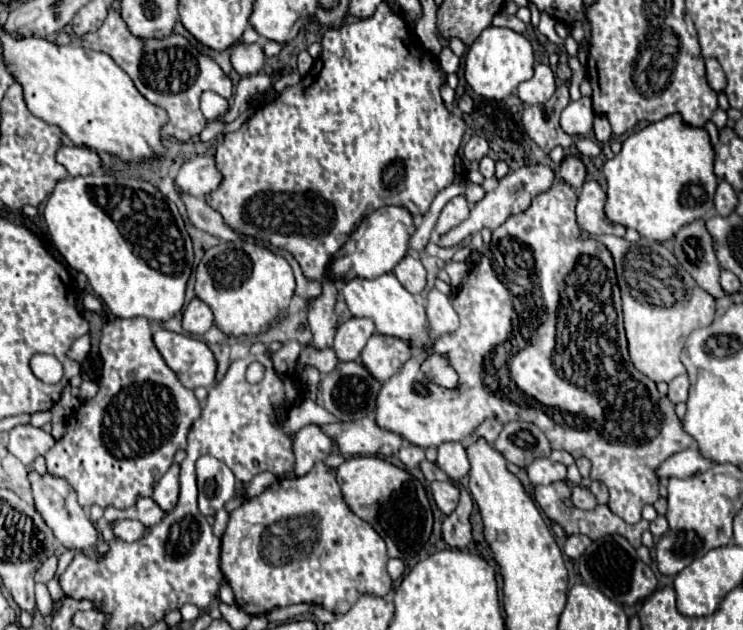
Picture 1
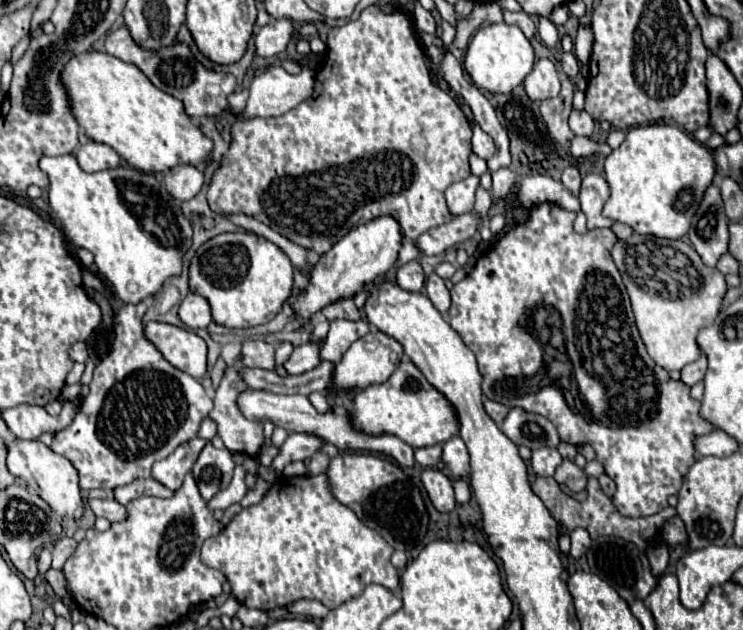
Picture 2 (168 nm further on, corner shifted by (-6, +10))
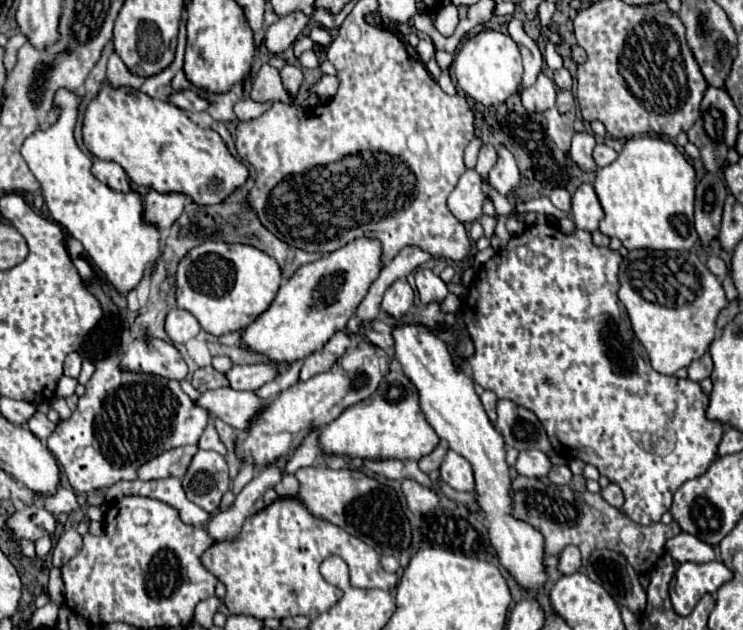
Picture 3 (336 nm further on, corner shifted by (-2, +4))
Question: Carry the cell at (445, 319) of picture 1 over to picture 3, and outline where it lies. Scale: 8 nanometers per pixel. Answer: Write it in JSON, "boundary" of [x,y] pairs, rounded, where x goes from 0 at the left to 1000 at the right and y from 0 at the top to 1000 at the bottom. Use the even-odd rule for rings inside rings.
{"boundary":[[[561,425],[559,432],[559,454],[564,463],[564,473],[569,483],[577,483],[583,476],[599,476],[599,470],[604,467],[602,451],[585,438],[577,425]]]}

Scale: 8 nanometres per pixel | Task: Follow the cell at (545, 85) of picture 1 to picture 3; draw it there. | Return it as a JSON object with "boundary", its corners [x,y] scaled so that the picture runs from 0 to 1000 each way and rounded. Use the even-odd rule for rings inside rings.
{"boundary":[[[725,117],[723,130],[715,140],[707,140],[701,146],[701,159],[712,178],[734,178],[747,168],[747,149],[750,140],[744,127],[736,124],[734,117]]]}

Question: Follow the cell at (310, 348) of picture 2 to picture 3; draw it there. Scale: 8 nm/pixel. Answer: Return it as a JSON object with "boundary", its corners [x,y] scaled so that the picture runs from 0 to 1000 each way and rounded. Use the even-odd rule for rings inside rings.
{"boundary":[[[346,578],[346,581],[314,581],[303,590],[308,613],[314,619],[346,619],[357,606],[367,603],[373,587],[365,578]]]}

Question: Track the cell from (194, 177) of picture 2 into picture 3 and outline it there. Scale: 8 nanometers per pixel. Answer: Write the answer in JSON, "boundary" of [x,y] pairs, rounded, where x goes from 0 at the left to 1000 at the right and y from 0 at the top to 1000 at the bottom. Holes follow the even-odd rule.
{"boundary":[[[201,302],[192,314],[192,352],[209,359],[211,365],[230,362],[230,356],[244,343],[249,311],[246,308],[214,308]]]}

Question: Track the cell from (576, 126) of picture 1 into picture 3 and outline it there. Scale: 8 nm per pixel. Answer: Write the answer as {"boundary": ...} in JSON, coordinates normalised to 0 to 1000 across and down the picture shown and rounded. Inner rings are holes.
{"boundary":[[[795,210],[774,213],[771,229],[769,229],[769,254],[787,273],[801,273],[803,260],[798,254],[798,235],[801,235],[801,219]]]}

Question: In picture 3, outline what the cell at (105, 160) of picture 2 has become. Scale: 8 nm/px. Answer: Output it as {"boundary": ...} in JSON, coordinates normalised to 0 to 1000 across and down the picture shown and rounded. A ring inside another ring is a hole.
{"boundary":[[[128,251],[125,254],[125,276],[155,305],[176,305],[176,289],[160,260]]]}

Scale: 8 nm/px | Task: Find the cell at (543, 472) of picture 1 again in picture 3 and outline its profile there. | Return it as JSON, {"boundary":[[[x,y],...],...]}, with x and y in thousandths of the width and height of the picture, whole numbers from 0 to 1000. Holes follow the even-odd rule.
{"boundary":[[[701,714],[696,724],[696,737],[693,737],[696,749],[704,756],[717,756],[717,759],[731,759],[736,756],[736,749],[742,746],[742,733],[736,727],[736,721],[731,721],[728,714]]]}

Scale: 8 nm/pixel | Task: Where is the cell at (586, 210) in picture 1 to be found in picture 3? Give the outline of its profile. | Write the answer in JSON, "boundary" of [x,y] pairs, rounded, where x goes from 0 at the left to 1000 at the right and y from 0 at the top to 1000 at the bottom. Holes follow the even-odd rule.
{"boundary":[[[782,292],[771,314],[769,314],[769,337],[774,346],[774,359],[779,365],[790,365],[790,368],[801,368],[806,359],[806,349],[812,346],[812,330],[803,317],[803,308],[798,302],[795,292]]]}

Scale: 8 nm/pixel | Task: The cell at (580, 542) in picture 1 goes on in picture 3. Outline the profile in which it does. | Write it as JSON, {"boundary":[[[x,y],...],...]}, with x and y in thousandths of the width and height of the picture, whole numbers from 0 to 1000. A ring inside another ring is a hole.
{"boundary":[[[763,867],[755,879],[752,879],[752,895],[750,905],[755,911],[771,911],[782,902],[782,879],[774,867]]]}

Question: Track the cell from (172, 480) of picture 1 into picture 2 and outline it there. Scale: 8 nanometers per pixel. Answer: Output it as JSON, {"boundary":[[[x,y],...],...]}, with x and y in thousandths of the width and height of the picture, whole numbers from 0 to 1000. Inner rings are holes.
{"boundary":[[[260,695],[249,705],[244,705],[227,727],[217,730],[217,733],[209,733],[206,740],[206,749],[203,756],[217,765],[219,771],[225,771],[227,778],[241,778],[241,771],[246,768],[246,759],[249,752],[260,743],[268,717],[273,714],[279,702],[271,698],[271,695]]]}

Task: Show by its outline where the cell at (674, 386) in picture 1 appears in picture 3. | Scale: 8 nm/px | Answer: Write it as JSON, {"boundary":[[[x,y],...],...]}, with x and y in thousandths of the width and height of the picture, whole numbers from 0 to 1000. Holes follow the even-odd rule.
{"boundary":[[[949,559],[941,571],[930,575],[930,581],[927,581],[927,600],[935,603],[935,606],[943,606],[943,603],[954,600],[957,590],[960,590],[960,575],[957,575],[954,559]]]}

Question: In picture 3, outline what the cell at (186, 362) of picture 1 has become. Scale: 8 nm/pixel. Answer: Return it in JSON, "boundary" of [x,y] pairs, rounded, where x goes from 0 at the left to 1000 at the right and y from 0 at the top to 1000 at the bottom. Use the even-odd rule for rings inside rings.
{"boundary":[[[170,524],[163,535],[166,563],[160,584],[168,590],[209,594],[219,600],[246,603],[252,597],[252,578],[230,543],[219,540],[179,538]]]}

